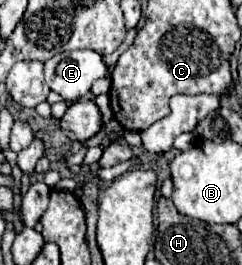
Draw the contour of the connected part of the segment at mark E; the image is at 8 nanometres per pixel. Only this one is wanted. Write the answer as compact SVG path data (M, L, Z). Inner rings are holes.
M66 50L44 64L44 74L54 92L68 102L76 102L90 92L98 78L108 76L108 70L102 56L94 50Z

